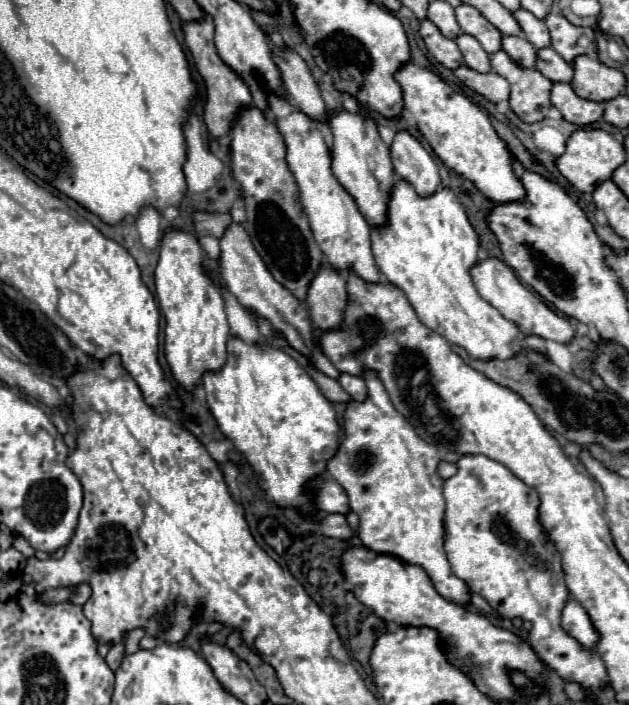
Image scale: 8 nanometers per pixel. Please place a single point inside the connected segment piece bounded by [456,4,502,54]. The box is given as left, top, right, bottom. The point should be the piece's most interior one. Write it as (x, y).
(471, 21)

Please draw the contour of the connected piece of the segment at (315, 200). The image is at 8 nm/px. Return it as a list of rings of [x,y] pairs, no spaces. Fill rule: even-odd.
[[[270,94],[268,108],[274,124],[278,126],[284,142],[286,142],[286,162],[290,172],[296,178],[300,190],[300,202],[304,212],[308,214],[312,234],[324,252],[330,264],[336,264],[340,270],[352,268],[364,280],[380,282],[380,272],[376,262],[372,260],[370,240],[368,240],[368,222],[360,214],[354,198],[342,188],[342,184],[332,174],[332,160],[328,152],[328,144],[324,140],[324,126],[322,122],[306,116],[304,112],[296,110],[284,96]]]

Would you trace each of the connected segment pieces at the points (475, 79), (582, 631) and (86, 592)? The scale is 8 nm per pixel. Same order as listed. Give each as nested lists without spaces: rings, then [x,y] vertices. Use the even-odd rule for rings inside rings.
[[[460,66],[454,70],[456,78],[462,80],[468,88],[476,90],[478,94],[482,94],[486,100],[490,102],[500,102],[500,100],[508,100],[510,98],[510,84],[496,72],[488,72],[488,74],[480,74],[468,66]]]
[[[576,600],[566,602],[562,610],[562,628],[570,636],[580,640],[584,648],[594,648],[596,640],[600,638],[598,632],[592,628],[592,622],[588,620],[588,614],[584,612],[584,608],[580,608],[580,604],[576,604]]]
[[[80,584],[80,586],[70,594],[68,602],[76,604],[76,606],[82,606],[82,604],[88,600],[88,596],[90,596],[90,588],[88,588],[88,584]]]

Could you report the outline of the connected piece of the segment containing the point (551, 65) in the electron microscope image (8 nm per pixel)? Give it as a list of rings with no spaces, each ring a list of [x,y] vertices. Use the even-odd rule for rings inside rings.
[[[552,48],[538,50],[536,68],[552,82],[572,82],[574,78],[574,68]]]

